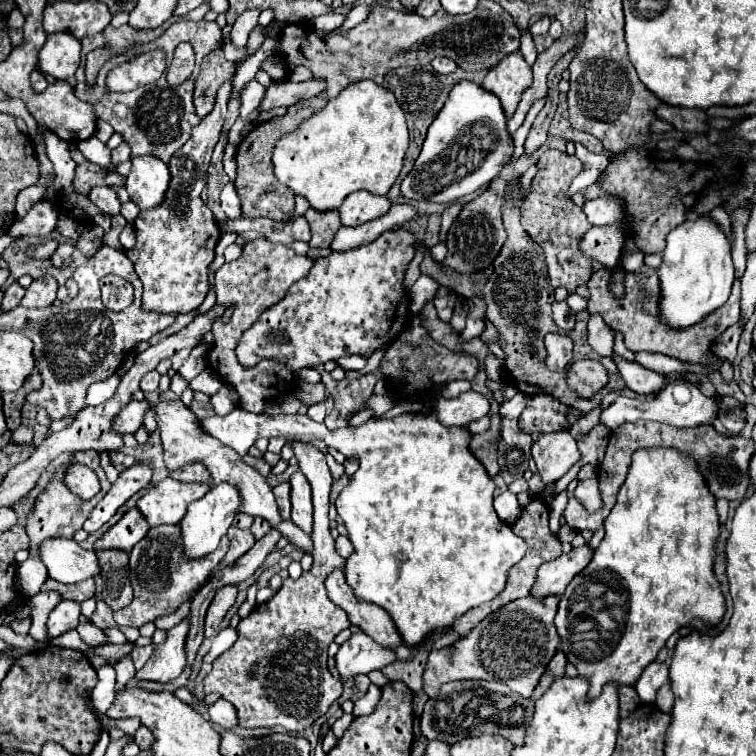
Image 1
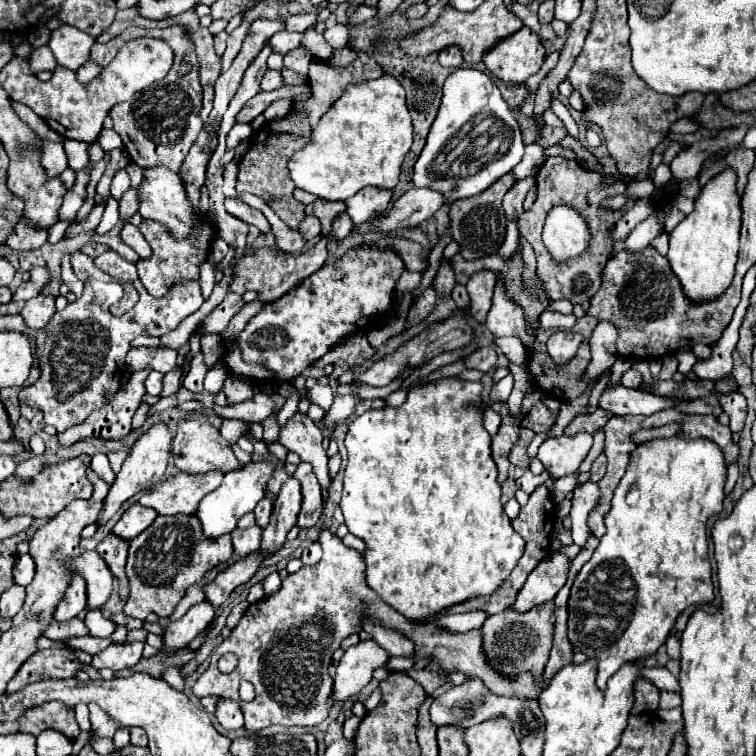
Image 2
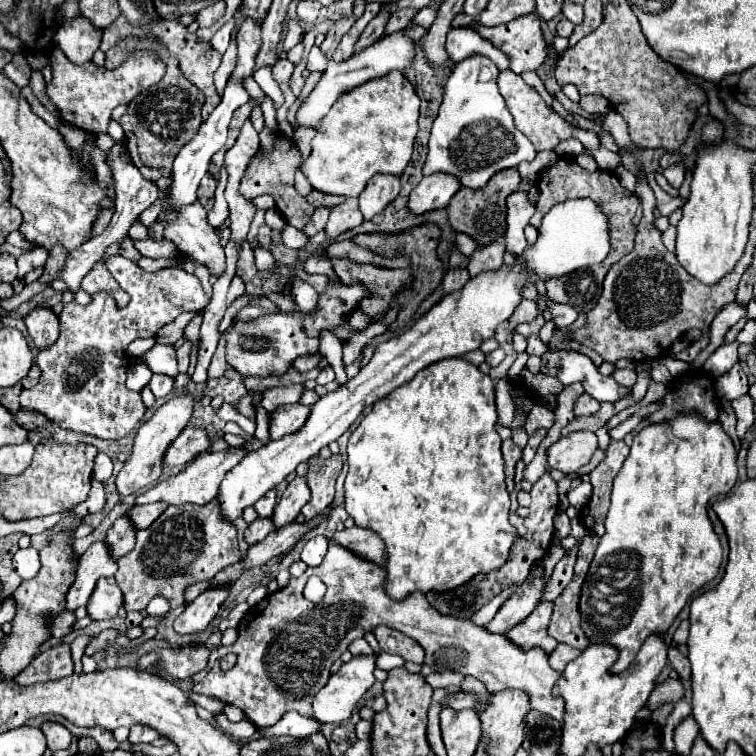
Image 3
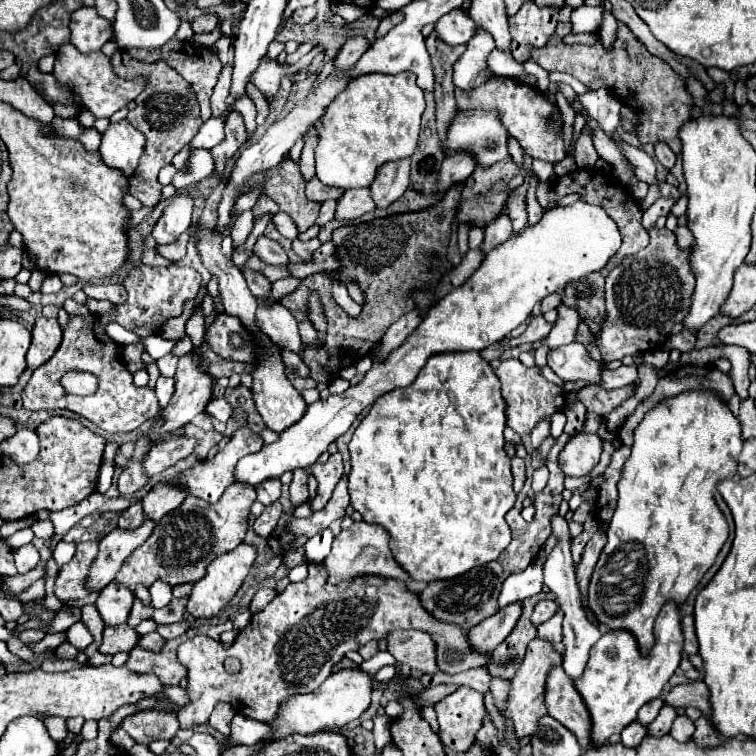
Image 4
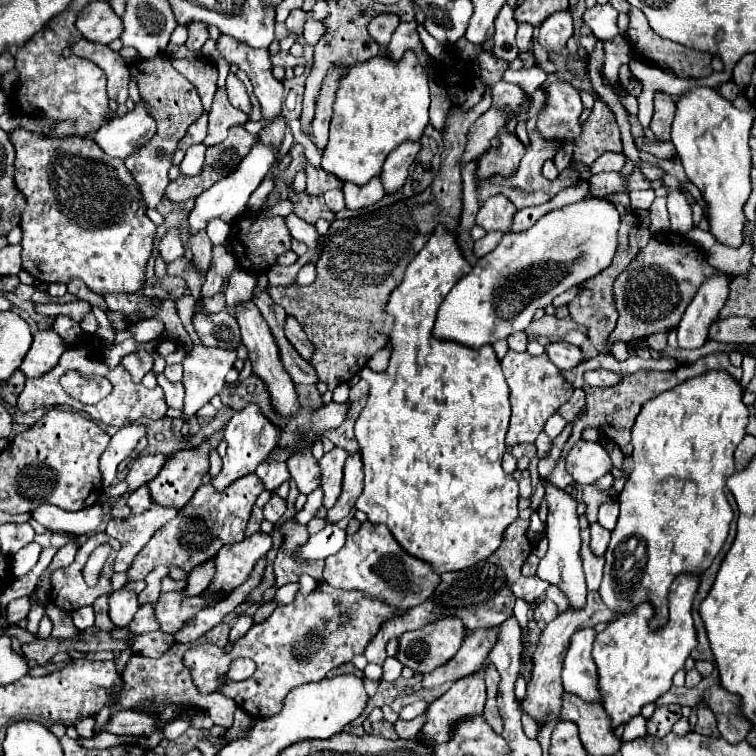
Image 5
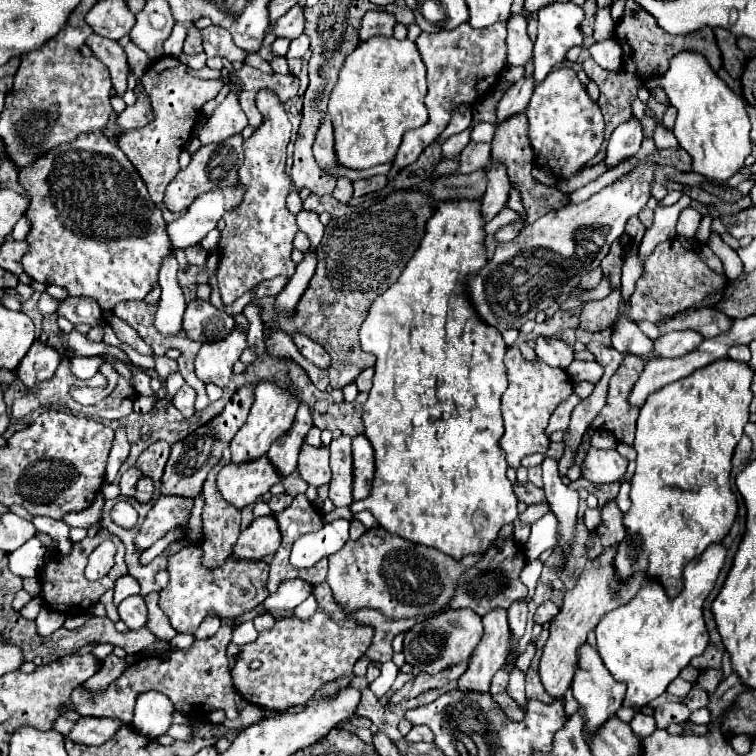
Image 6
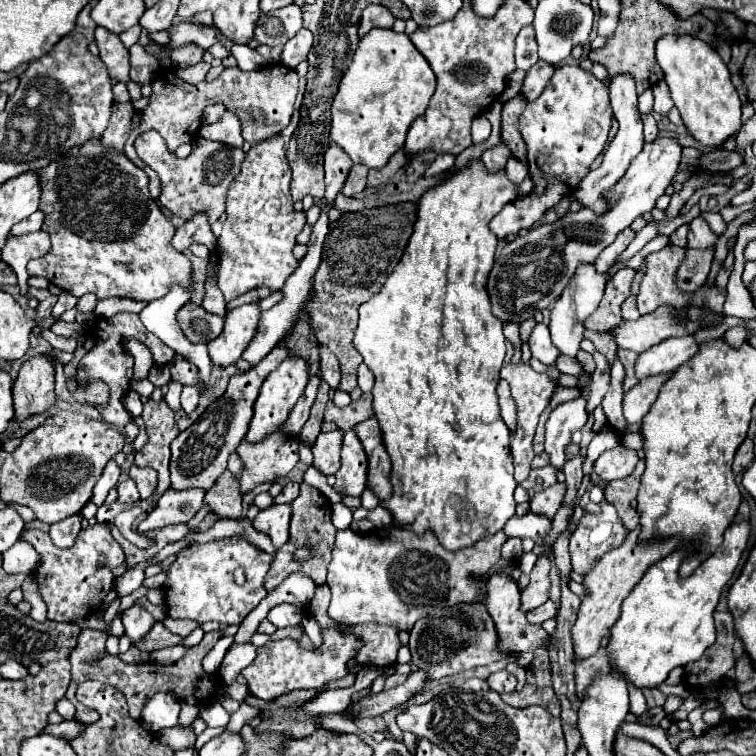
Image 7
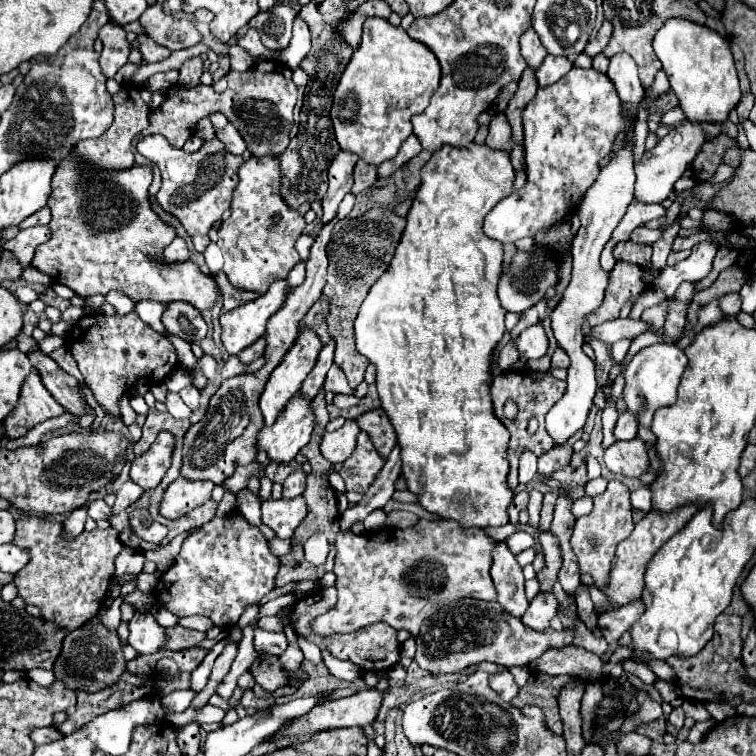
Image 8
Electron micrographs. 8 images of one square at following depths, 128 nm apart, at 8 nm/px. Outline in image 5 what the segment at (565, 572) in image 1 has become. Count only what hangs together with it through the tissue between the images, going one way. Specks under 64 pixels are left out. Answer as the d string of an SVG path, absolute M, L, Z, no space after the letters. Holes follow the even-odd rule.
M498 628L470 632L466 636L466 642L462 644L462 650L458 650L458 654L450 662L446 662L438 670L422 676L422 686L436 688L436 686L442 686L444 682L456 682L462 676L472 674L474 670L478 670L484 664L496 638L498 638Z

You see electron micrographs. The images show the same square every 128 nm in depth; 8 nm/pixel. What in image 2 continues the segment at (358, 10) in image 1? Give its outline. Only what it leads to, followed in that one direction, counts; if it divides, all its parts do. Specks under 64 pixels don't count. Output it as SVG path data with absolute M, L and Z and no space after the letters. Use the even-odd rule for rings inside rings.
M336 24L326 29L323 36L333 49L341 49L347 45L348 32L349 26L347 24Z

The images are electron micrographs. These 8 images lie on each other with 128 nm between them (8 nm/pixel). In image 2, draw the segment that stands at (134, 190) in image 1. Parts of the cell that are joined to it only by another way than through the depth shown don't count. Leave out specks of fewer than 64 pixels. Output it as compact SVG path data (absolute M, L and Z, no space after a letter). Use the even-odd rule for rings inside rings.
M166 168L144 170L144 174L146 174L146 180L138 186L138 190L142 192L142 206L138 210L142 214L142 218L162 222L174 240L190 238L190 234L194 230L194 208L186 196L186 190L184 190L180 176L176 172L166 170Z

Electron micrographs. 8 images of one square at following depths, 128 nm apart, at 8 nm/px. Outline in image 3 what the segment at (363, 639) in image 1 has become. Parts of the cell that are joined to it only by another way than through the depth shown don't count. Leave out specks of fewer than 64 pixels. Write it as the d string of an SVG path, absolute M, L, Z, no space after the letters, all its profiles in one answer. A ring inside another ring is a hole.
M354 656L350 662L342 664L342 668L330 676L328 684L314 696L314 706L312 706L312 716L320 722L330 722L330 724L342 724L348 722L352 712L358 708L360 700L368 692L368 688L374 684L374 660L376 656Z

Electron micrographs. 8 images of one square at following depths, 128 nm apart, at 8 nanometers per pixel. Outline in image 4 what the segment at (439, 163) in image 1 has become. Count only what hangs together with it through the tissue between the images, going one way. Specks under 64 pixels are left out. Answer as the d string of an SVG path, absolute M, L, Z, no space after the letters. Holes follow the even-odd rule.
M478 26L474 38L470 38L468 42L466 52L454 64L454 84L466 90L472 90L484 84L486 78L492 74L486 66L486 58L494 48L496 46L494 46L492 34L486 32L482 26ZM460 112L448 130L448 148L452 152L470 150L480 166L490 166L508 158L508 132L494 112Z

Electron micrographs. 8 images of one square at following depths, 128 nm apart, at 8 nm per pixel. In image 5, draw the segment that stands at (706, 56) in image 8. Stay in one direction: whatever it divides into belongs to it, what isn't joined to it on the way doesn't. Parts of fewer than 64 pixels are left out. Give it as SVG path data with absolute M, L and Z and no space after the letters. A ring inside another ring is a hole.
M696 86L688 92L684 92L676 104L676 118L672 122L672 144L682 160L684 172L694 182L700 192L704 194L708 202L708 218L710 218L710 232L726 246L740 248L742 246L742 226L744 226L744 212L742 206L746 204L752 186L750 186L750 170L752 170L752 160L750 160L750 128L752 128L752 116L746 113L754 113L755 110L744 112L734 108L732 102L728 102L716 88L710 86Z

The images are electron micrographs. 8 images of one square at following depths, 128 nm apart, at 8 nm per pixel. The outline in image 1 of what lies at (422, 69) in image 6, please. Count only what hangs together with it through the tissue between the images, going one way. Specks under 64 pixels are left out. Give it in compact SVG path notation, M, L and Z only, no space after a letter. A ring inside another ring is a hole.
M360 80L346 86L318 114L276 144L274 174L294 194L304 196L312 208L334 210L356 190L388 194L402 170L408 142L406 116L396 96L376 82Z

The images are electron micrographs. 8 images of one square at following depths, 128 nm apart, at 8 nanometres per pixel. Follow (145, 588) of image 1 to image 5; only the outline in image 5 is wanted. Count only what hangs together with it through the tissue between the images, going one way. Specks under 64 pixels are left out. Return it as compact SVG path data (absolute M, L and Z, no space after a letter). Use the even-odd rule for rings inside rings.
M246 474L234 480L222 492L216 492L212 484L200 486L194 498L180 510L178 518L162 526L152 536L152 540L144 546L144 550L138 554L138 558L130 566L128 580L144 580L146 574L160 564L168 568L182 566L184 570L192 570L194 566L212 558L224 544L240 542L244 538L244 528L248 524L252 506L262 490L264 490L264 482L256 474ZM216 536L222 540L222 544L216 544Z

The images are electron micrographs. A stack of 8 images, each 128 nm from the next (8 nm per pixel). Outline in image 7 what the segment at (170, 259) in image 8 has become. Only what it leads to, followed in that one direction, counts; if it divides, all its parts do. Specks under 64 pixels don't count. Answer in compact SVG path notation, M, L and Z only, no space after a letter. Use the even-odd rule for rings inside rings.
M198 214L192 220L188 220L182 228L176 230L176 234L172 238L172 246L178 252L184 252L192 242L207 246L213 253L216 251L217 238L212 233L210 224L206 222L204 214Z

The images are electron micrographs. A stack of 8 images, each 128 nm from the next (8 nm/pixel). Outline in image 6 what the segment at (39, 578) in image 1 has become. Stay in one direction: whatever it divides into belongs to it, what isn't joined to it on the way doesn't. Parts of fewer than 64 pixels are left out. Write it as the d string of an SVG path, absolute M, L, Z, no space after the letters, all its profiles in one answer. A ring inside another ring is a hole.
M30 538L20 548L8 554L10 570L20 578L34 578L40 574L44 564L46 546L38 538Z

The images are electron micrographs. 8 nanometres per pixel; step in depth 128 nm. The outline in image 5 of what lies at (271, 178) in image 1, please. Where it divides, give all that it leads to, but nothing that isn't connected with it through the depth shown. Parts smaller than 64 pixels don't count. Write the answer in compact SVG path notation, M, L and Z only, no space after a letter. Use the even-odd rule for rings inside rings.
M290 194L290 200L294 202L294 214L300 216L306 222L316 222L318 218L326 218L326 220L334 220L336 214L332 214L326 206L326 202L322 196L312 196L312 194Z

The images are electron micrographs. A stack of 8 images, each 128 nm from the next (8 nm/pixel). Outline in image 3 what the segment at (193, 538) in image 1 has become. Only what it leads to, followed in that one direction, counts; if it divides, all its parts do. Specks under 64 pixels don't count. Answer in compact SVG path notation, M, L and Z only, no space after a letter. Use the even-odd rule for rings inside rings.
M588 198L566 200L556 204L544 218L538 230L538 240L532 246L526 246L522 256L516 256L514 264L504 264L498 270L482 272L466 282L464 288L444 296L428 314L424 314L412 328L404 334L394 336L378 344L372 360L336 392L328 392L314 406L306 424L276 442L250 452L236 464L222 480L218 500L222 506L222 516L236 520L242 516L246 506L252 506L262 498L270 488L276 488L290 472L296 470L300 462L308 462L324 446L338 440L350 424L364 412L366 406L372 406L376 400L388 396L402 384L410 382L422 368L444 358L462 356L480 348L488 338L494 338L498 324L510 320L518 304L524 300L522 290L532 286L530 276L546 282L550 278L562 278L580 268L600 264L610 252L610 224L606 214L602 214L596 202Z

